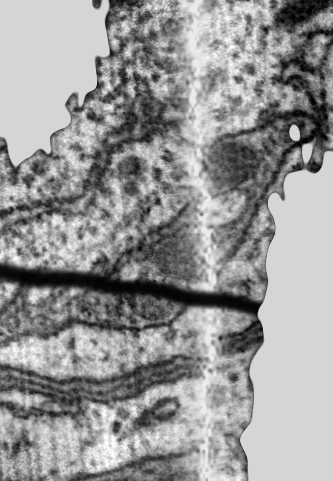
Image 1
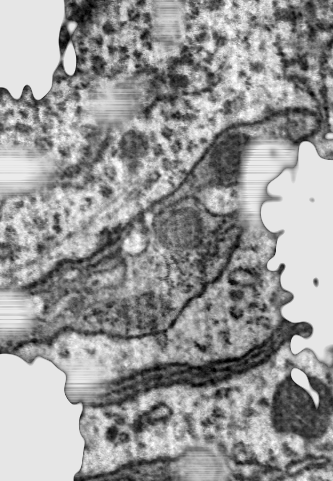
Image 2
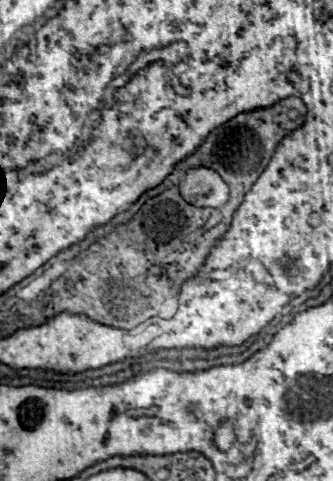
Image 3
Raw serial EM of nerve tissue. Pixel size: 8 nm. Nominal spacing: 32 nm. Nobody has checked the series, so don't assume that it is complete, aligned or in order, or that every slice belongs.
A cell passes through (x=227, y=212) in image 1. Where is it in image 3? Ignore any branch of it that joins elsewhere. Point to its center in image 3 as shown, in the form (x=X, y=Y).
(x=202, y=188)

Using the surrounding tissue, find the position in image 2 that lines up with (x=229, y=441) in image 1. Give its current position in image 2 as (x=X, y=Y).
(x=230, y=463)

